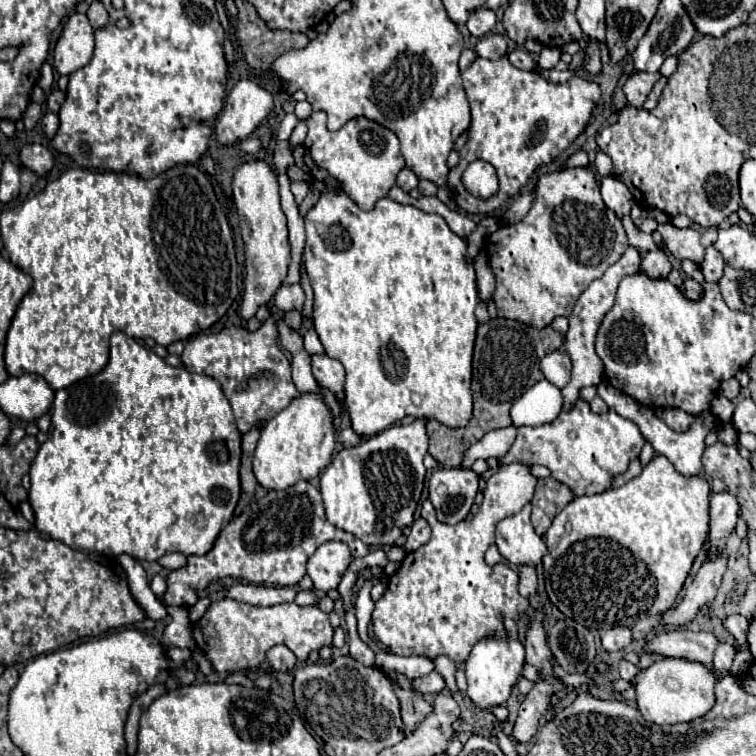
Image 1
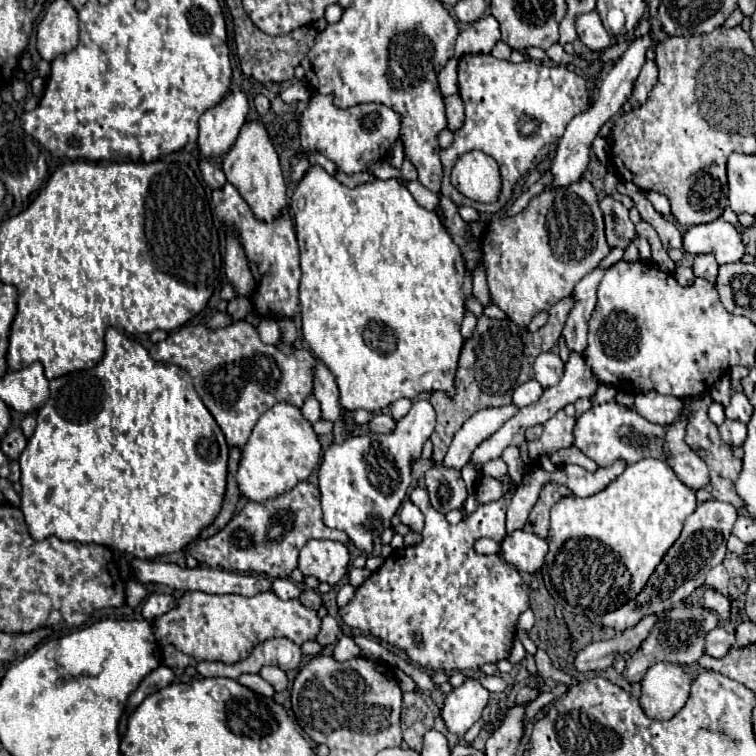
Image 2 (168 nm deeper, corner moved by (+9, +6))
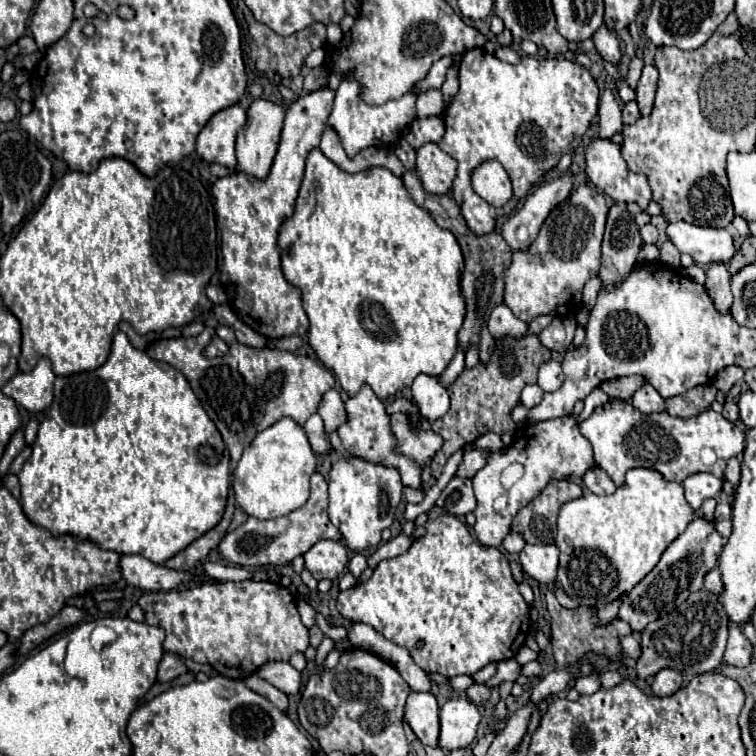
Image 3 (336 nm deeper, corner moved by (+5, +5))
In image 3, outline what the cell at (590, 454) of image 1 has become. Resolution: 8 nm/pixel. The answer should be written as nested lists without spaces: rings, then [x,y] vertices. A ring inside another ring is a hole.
[[[610,401],[608,405],[596,407],[594,413],[580,423],[580,433],[592,443],[596,465],[604,469],[616,487],[624,485],[624,475],[632,467],[646,467],[658,471],[666,481],[682,483],[692,473],[712,473],[724,477],[724,469],[730,457],[742,453],[744,431],[734,423],[726,421],[714,409],[706,409],[694,417],[672,417],[666,411],[644,415],[636,411],[628,401]],[[704,447],[712,447],[716,461],[712,465],[702,463],[700,453]]]

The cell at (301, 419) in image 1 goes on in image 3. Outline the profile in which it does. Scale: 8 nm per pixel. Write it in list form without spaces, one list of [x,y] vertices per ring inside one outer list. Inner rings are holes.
[[[280,419],[272,427],[264,429],[244,449],[242,459],[234,469],[232,489],[236,503],[256,519],[276,519],[296,511],[308,501],[310,475],[316,469],[316,455],[310,449],[310,441],[304,429],[292,419]]]

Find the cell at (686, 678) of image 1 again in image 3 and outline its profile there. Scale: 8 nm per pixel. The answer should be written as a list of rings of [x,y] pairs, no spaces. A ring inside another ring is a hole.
[[[662,669],[652,683],[652,691],[658,697],[670,697],[682,687],[682,675],[676,669]]]

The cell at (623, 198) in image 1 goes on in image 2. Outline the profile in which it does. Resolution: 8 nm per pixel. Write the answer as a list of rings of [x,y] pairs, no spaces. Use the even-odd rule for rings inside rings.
[[[604,196],[600,200],[600,208],[604,212],[604,220],[606,220],[606,240],[608,244],[614,246],[622,246],[626,248],[636,232],[634,232],[634,224],[628,218],[628,208],[624,208],[622,202],[618,202],[612,196]]]

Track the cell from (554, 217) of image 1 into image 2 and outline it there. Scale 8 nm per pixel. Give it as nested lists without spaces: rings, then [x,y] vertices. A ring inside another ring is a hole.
[[[580,178],[564,188],[546,188],[512,218],[494,218],[482,238],[482,250],[492,304],[506,312],[512,322],[528,326],[534,314],[550,310],[556,302],[570,296],[576,282],[596,268],[612,248],[608,248],[604,236],[604,218],[598,206],[598,194],[586,178]]]

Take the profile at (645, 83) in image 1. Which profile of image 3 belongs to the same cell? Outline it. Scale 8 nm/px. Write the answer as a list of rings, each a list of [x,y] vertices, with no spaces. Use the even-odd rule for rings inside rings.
[[[646,65],[642,69],[642,77],[636,87],[636,101],[642,115],[648,115],[652,111],[656,89],[658,89],[658,69],[654,65]]]

